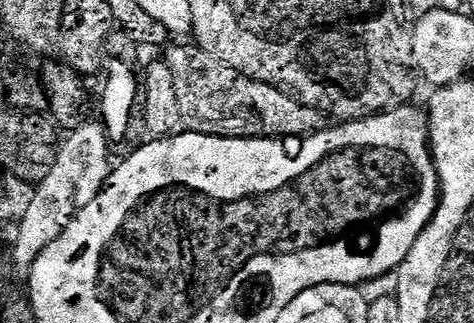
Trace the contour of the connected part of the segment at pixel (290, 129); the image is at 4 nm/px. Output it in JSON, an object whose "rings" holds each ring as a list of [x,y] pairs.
{"rings":[[[175,42],[168,50],[165,62],[173,74],[177,90],[177,106],[181,106],[183,128],[206,136],[228,136],[234,140],[286,138],[311,136],[324,127],[325,117],[316,108],[310,108],[282,92],[280,88],[241,76],[237,70],[225,66],[213,54],[201,50],[194,43]]]}

